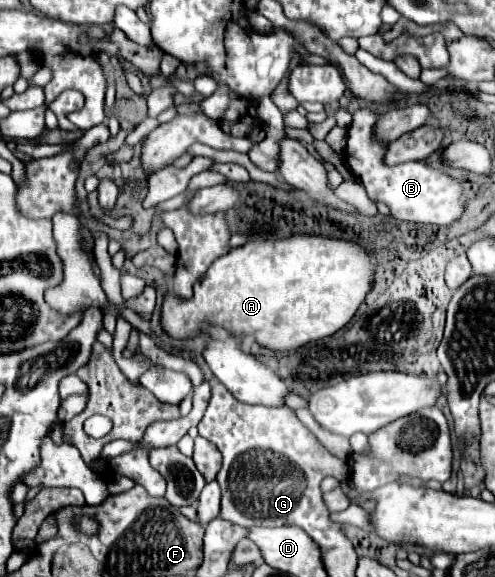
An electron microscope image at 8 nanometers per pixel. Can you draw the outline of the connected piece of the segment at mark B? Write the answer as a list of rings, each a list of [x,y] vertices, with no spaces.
[[[361,109],[353,113],[353,123],[349,125],[349,139],[345,147],[345,159],[351,165],[353,175],[365,187],[371,201],[385,203],[395,219],[429,223],[429,225],[449,225],[463,213],[463,187],[459,181],[441,173],[439,169],[427,167],[423,161],[409,161],[401,165],[387,167],[383,163],[385,145],[371,141],[371,129],[379,115]]]

